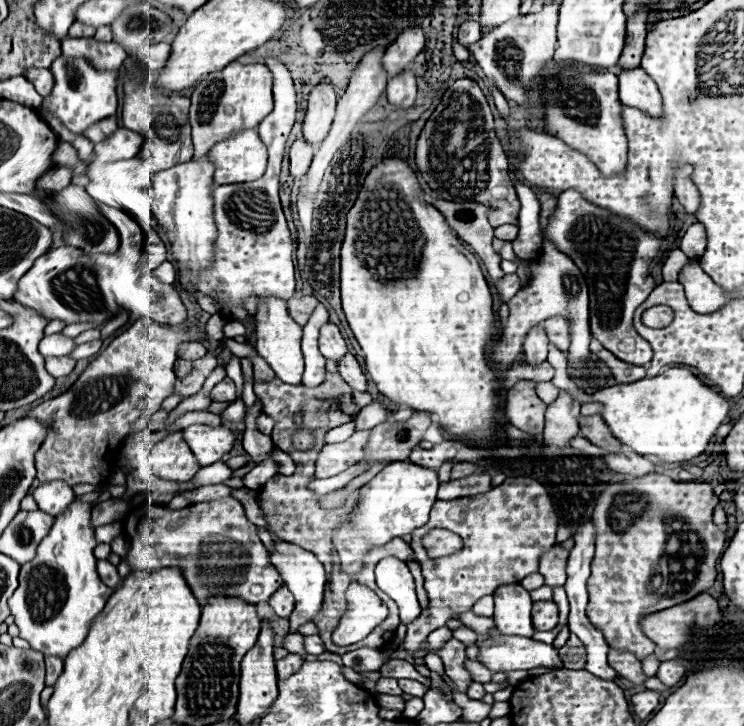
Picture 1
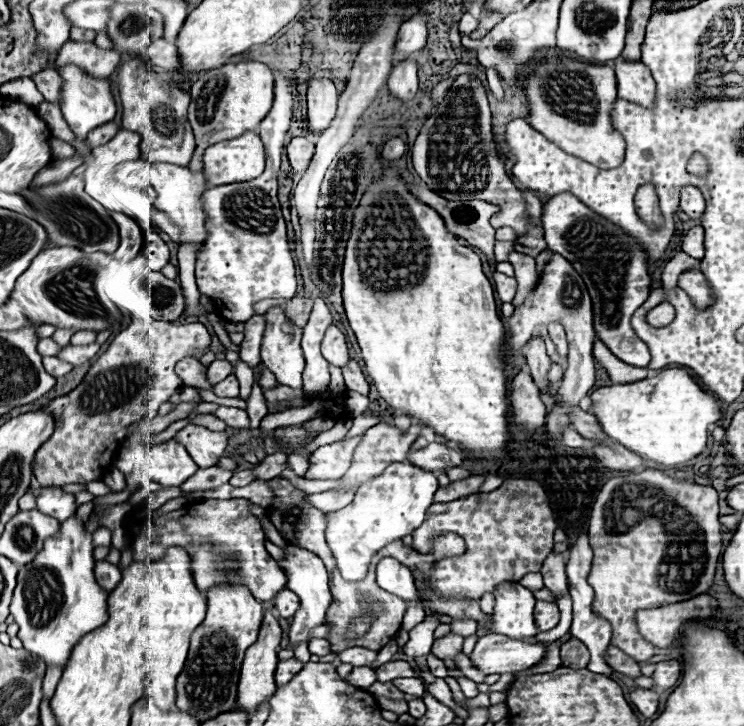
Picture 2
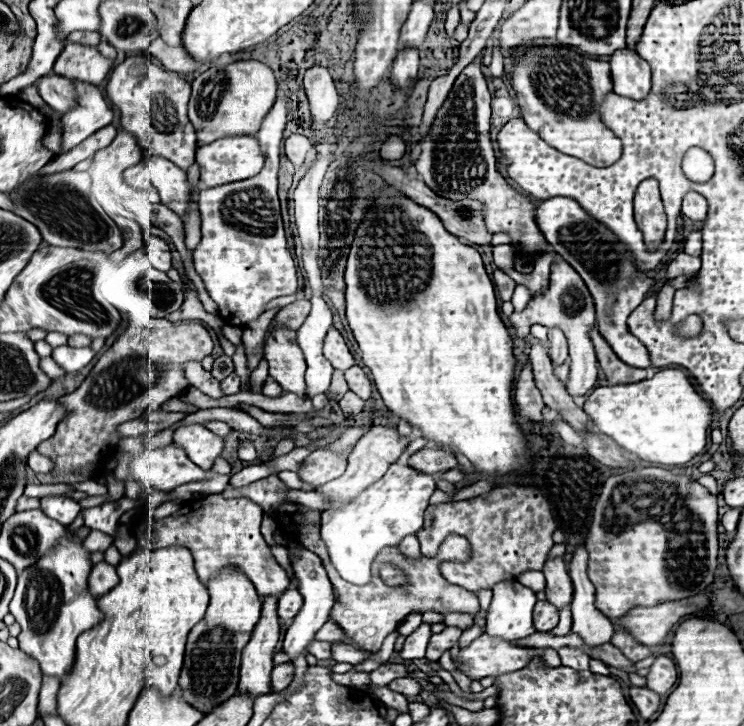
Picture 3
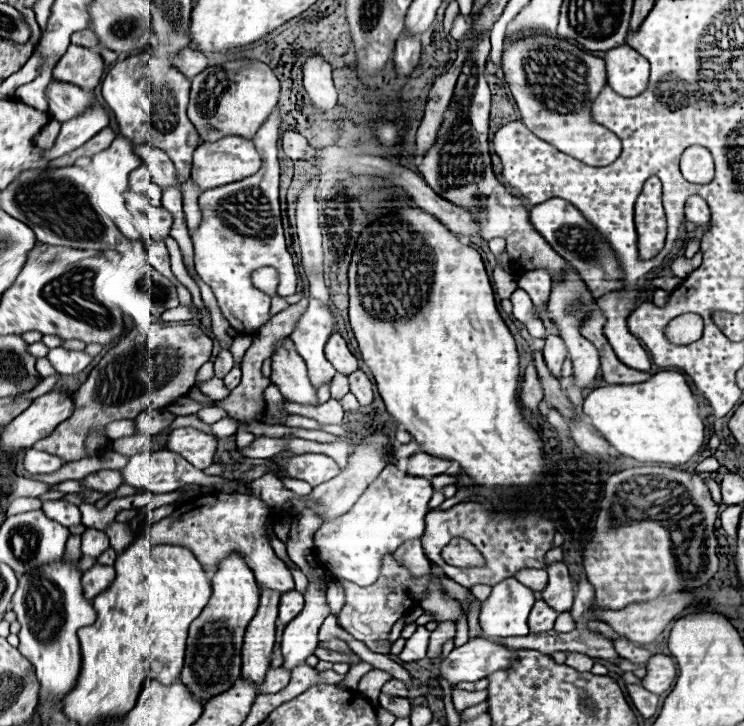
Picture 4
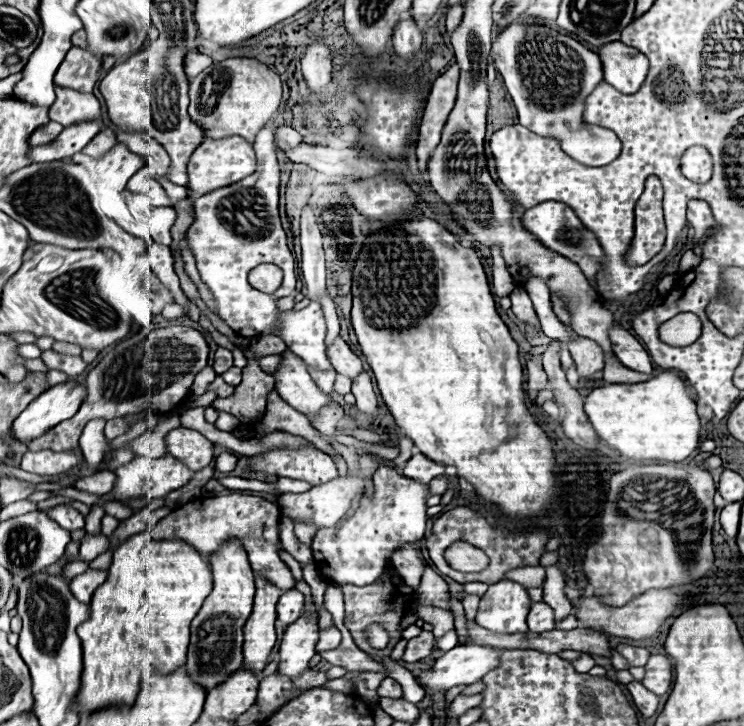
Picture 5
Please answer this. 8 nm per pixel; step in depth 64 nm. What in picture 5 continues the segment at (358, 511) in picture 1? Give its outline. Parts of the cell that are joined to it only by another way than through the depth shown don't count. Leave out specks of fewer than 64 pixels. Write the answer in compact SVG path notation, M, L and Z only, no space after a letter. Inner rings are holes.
M380 466L372 478L374 494L364 494L360 498L360 506L352 516L340 522L338 530L320 528L312 542L314 560L320 564L322 574L336 582L338 586L354 584L368 586L378 580L386 566L386 558L406 542L418 542L424 538L426 530L426 500L428 500L428 484L420 484L418 480L408 480L392 466Z

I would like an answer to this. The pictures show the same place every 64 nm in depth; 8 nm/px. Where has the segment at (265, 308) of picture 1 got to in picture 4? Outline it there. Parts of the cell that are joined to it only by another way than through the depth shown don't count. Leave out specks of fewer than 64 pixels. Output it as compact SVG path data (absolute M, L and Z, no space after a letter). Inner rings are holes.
M290 338L280 340L280 348L276 348L276 354L272 354L270 380L278 384L284 398L298 404L318 404L316 392L308 380L306 364L302 356L296 352Z

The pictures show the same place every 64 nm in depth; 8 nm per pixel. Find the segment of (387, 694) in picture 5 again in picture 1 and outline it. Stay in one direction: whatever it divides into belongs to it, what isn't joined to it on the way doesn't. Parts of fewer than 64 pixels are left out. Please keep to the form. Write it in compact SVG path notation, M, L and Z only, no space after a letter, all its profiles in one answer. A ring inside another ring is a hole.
M398 680L398 684L400 684L400 688L402 688L402 692L404 694L410 694L410 696L416 696L416 698L422 698L424 694L426 694L426 686L422 686L420 682L416 682L416 680Z

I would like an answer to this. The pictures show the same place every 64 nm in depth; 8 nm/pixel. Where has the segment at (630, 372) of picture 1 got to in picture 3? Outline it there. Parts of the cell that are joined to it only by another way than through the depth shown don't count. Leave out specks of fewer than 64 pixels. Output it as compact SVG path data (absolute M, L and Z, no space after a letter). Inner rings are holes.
M596 328L590 332L590 338L592 338L592 342L594 342L600 368L604 370L606 378L610 380L610 384L630 384L630 382L640 382L640 380L646 378L646 376L640 376L642 370L630 368L628 364L622 362L622 360L615 355L612 348L606 344L606 340L598 334Z

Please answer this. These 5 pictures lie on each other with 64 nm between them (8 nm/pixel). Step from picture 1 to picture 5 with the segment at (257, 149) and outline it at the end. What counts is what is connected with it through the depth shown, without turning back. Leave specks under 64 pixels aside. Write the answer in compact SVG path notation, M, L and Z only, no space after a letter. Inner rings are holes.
M228 136L228 138L220 138L220 140L206 138L194 150L194 154L188 162L188 188L194 194L202 196L216 188L230 186L230 184L250 176L252 172L256 172L256 154L254 154L250 142L246 142L244 138L238 138L238 136Z

